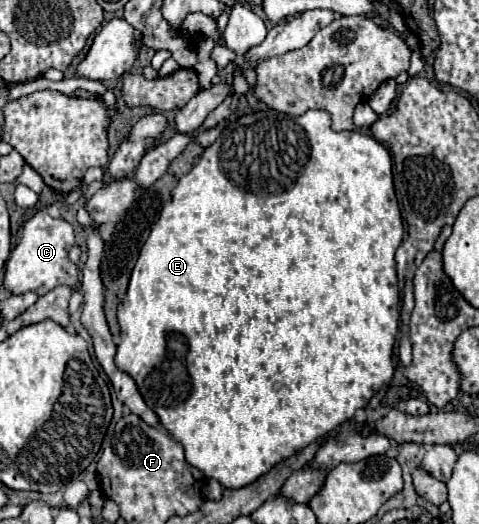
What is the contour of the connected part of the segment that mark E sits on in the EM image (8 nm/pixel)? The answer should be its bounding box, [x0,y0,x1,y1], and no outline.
[115,109,403,489]

